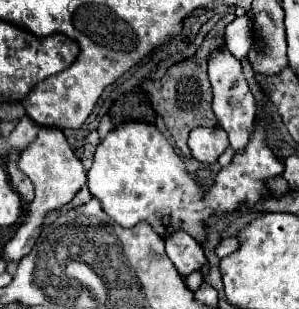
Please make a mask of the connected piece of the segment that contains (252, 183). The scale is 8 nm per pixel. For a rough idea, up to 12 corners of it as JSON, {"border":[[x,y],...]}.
{"border":[[257,117],[201,185],[161,131],[123,123],[87,187],[121,227],[205,243],[211,215],[271,197],[283,175]]}

